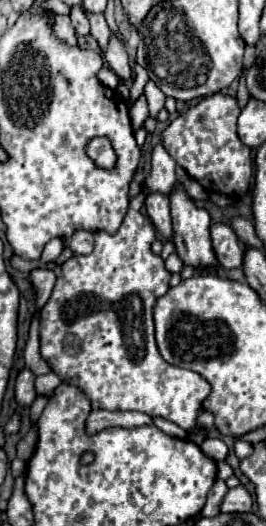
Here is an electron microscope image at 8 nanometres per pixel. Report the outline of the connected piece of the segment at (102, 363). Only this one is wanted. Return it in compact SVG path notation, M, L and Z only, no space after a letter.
M142 193L138 197L132 199L130 207L128 207L128 213L126 213L126 219L122 221L122 227L118 229L118 235L106 235L104 231L98 231L96 233L96 247L90 255L74 255L72 259L68 259L64 265L62 265L62 277L56 281L54 285L54 291L52 291L52 297L50 301L46 303L46 307L40 311L40 355L48 361L48 365L52 367L52 371L66 383L72 383L72 385L78 385L82 387L82 391L86 391L88 399L92 401L92 409L110 409L110 411L140 411L140 413L146 413L150 417L164 417L172 423L176 423L178 427L182 427L186 433L188 433L188 439L194 441L196 445L202 445L202 441L206 439L206 429L198 425L198 413L202 411L204 407L204 401L208 399L210 391L212 391L212 385L202 377L198 375L196 371L190 371L190 369L182 369L182 367L176 367L176 365L170 365L162 359L162 355L158 353L158 347L156 347L156 341L154 341L154 303L158 301L158 297L166 295L168 291L168 281L170 281L170 273L166 271L164 267L164 261L160 259L160 255L154 255L150 251L150 245L156 241L156 229L154 225L150 223L150 219L146 219L140 209L142 209Z

